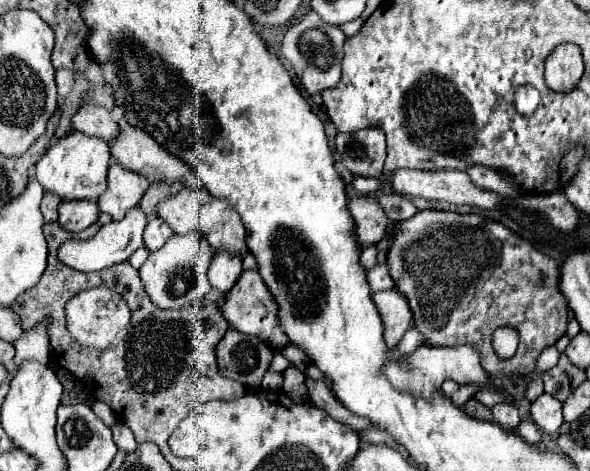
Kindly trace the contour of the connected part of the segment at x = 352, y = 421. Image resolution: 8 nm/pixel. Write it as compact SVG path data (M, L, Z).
M307 378L305 384L307 384L307 390L309 390L309 400L315 402L315 406L327 410L331 416L339 418L339 422L343 422L345 426L351 426L353 430L361 430L361 428L371 426L371 422L367 422L367 418L355 416L351 410L347 410L347 408L335 398L335 394L331 394L329 382Z

